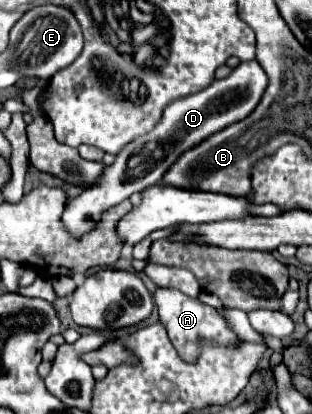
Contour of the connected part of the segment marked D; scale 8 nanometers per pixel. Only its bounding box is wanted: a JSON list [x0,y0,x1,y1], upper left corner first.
[63,61,267,235]

